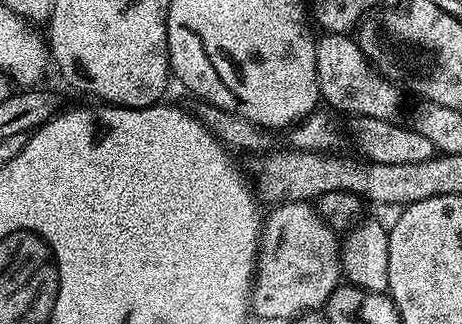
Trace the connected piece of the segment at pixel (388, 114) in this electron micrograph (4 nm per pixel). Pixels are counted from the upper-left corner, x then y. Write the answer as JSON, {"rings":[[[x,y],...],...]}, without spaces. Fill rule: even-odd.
{"rings":[[[327,32],[317,37],[316,82],[319,97],[325,103],[327,100],[331,104],[329,107],[335,113],[347,112],[351,118],[367,116],[394,122],[399,119],[398,115],[402,112],[403,93],[399,85],[377,72],[360,50],[358,41],[353,35],[344,32]]]}

